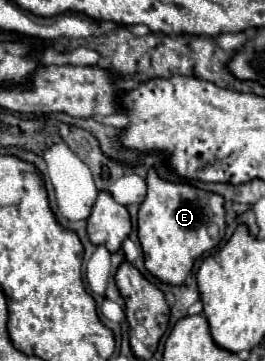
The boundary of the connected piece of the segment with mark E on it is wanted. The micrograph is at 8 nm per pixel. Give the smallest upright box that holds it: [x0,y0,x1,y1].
[137,170,225,286]

